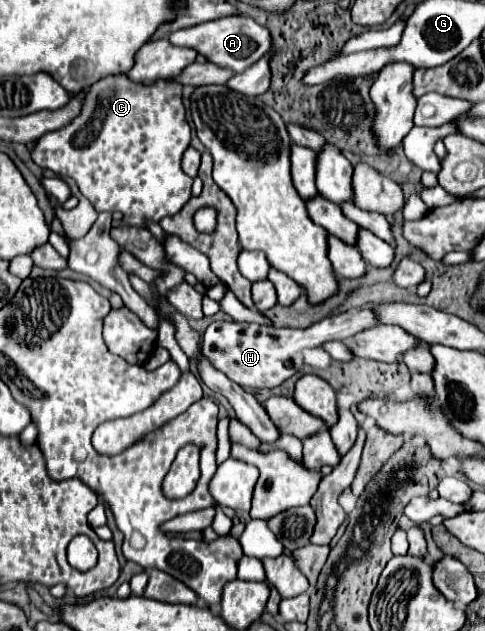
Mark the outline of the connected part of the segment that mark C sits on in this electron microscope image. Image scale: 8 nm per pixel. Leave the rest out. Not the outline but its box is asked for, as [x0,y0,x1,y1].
[31,73,191,229]

